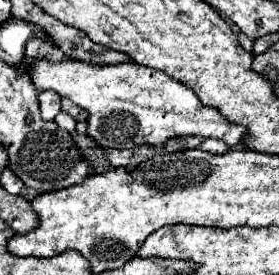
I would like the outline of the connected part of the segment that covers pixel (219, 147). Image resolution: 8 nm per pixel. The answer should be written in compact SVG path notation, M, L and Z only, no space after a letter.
M207 138L201 142L199 150L203 152L211 152L211 154L225 154L229 150L229 146L225 142L221 142L219 138Z

